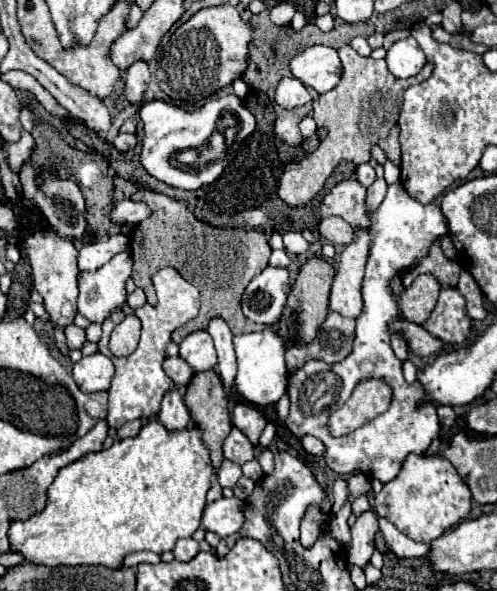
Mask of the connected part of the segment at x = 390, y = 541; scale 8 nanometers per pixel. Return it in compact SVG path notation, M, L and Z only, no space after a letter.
M380 518L380 532L384 534L386 544L390 546L390 550L398 558L420 558L420 556L428 556L430 554L430 546L428 544L408 538L392 522L388 522L386 518Z

